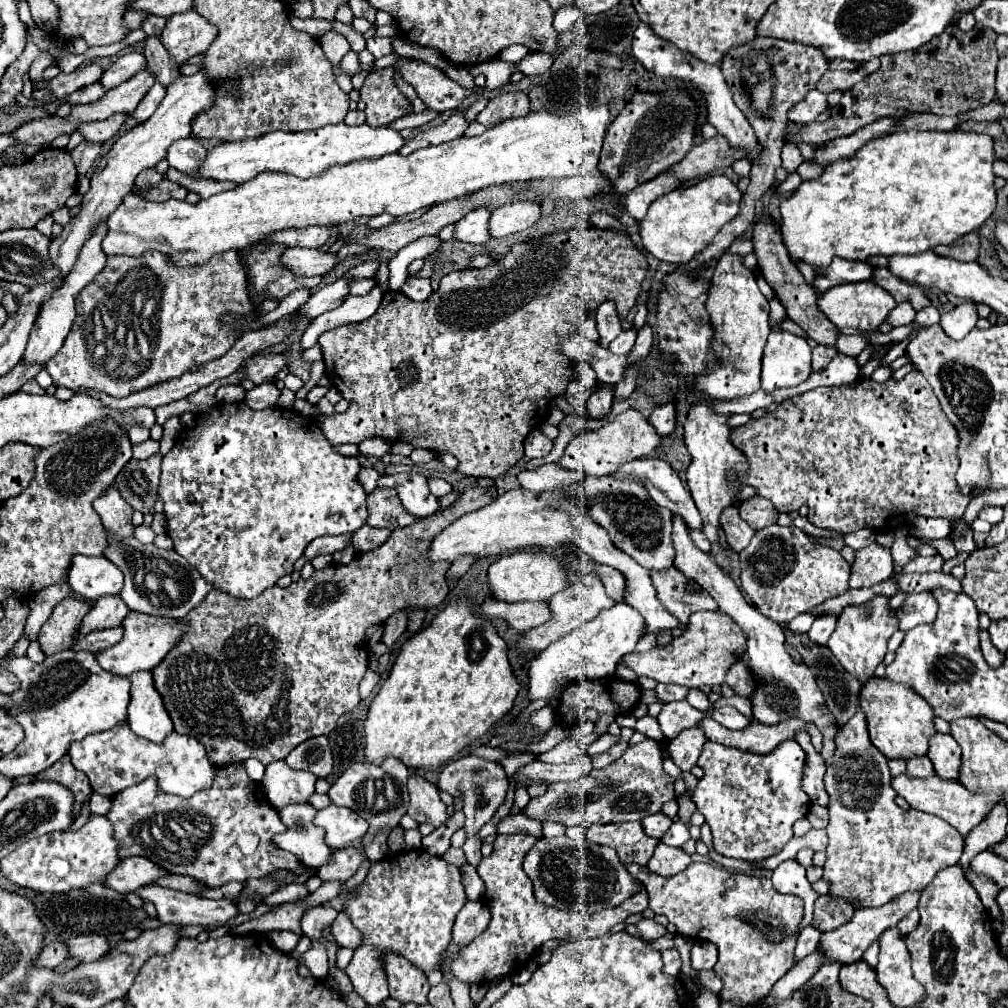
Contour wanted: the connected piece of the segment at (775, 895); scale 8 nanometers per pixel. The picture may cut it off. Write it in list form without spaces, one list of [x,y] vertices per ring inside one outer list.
[[[635,863],[627,865],[625,869],[645,885],[649,895],[649,909],[653,909],[657,915],[665,915],[667,921],[677,927],[679,935],[685,935],[689,939],[707,939],[717,945],[719,961],[715,965],[715,971],[723,979],[721,1001],[747,1005],[769,993],[769,989],[791,969],[793,949],[797,943],[797,937],[793,933],[803,919],[803,901],[797,895],[783,895],[775,891],[769,877],[753,877],[743,873],[733,875],[727,869],[715,867],[711,863],[693,863],[673,877],[661,877]]]

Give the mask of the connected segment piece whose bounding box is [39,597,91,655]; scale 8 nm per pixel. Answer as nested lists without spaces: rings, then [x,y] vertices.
[[[63,599],[53,615],[43,623],[39,633],[39,645],[45,655],[53,655],[59,651],[65,651],[73,645],[73,637],[77,635],[77,629],[81,627],[83,617],[91,609],[89,601],[79,599]]]

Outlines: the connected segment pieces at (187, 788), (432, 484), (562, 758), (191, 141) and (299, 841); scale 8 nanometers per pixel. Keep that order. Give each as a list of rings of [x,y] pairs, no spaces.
[[[127,723],[117,725],[117,729],[109,729],[105,733],[95,733],[77,741],[69,747],[67,755],[75,769],[83,771],[95,793],[113,797],[115,793],[141,783],[147,777],[155,777],[159,789],[179,797],[191,797],[201,789],[209,789],[213,785],[217,765],[207,757],[205,747],[195,737],[183,733],[169,733],[163,743],[153,743],[143,737],[137,737]]]
[[[429,479],[429,489],[431,489],[431,493],[433,493],[435,497],[443,497],[443,495],[447,495],[453,487],[451,487],[445,479]]]
[[[567,737],[557,747],[543,753],[539,759],[545,761],[545,763],[569,763],[569,761],[575,761],[577,757],[581,757],[581,755],[583,755],[583,751],[577,747],[577,743],[571,737]]]
[[[185,137],[175,141],[169,151],[167,151],[167,161],[171,167],[187,173],[193,177],[197,169],[201,169],[201,161],[205,161],[207,149],[201,145],[199,139],[195,137]]]
[[[309,803],[277,809],[287,831],[273,837],[273,845],[297,855],[297,859],[309,869],[329,863],[331,857],[331,849],[325,845],[325,831],[313,825],[315,813],[317,809]]]

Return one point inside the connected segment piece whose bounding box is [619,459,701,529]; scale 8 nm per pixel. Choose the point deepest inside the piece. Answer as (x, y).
(664, 486)

